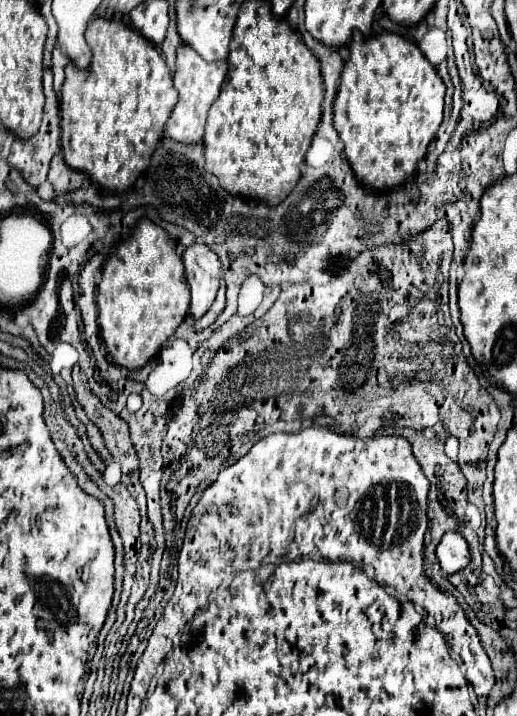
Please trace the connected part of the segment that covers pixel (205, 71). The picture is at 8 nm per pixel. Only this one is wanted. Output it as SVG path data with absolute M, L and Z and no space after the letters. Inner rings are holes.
M180 45L178 49L178 59L176 59L176 73L174 73L174 89L178 91L178 103L166 123L166 137L174 139L178 143L198 143L204 137L204 123L208 109L220 95L220 87L226 79L228 73L228 63L218 61L218 63L208 63L204 61L192 47Z

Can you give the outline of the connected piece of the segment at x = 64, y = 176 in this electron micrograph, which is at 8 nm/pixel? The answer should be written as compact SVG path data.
M60 153L54 155L54 159L50 163L50 171L48 171L48 181L54 185L56 195L64 195L64 193L72 193L72 191L80 189L84 179L86 179L86 175L70 169L64 163L64 157Z

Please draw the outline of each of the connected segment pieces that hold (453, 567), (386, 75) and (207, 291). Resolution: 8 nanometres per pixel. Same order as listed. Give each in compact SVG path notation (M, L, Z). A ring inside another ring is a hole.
M448 531L436 545L436 557L444 575L452 575L470 563L470 551L466 539L458 531Z
M382 33L380 37L368 37L364 39L362 35L354 35L352 43L350 43L350 59L348 63L344 65L344 71L342 71L342 77L340 77L340 89L338 89L338 95L334 99L334 129L338 131L342 143L344 143L344 157L346 161L350 163L356 179L368 187L370 191L386 191L386 189L396 189L400 187L402 183L406 183L418 169L418 161L426 155L428 151L428 145L434 141L436 137L436 131L442 123L442 109L444 109L444 83L438 75L438 71L428 63L428 59L422 55L422 51L418 49L416 43L396 35L396 33Z
M204 243L190 245L182 253L182 259L186 269L186 281L192 291L188 313L192 319L200 319L214 303L218 283L222 279L222 269L216 253Z

